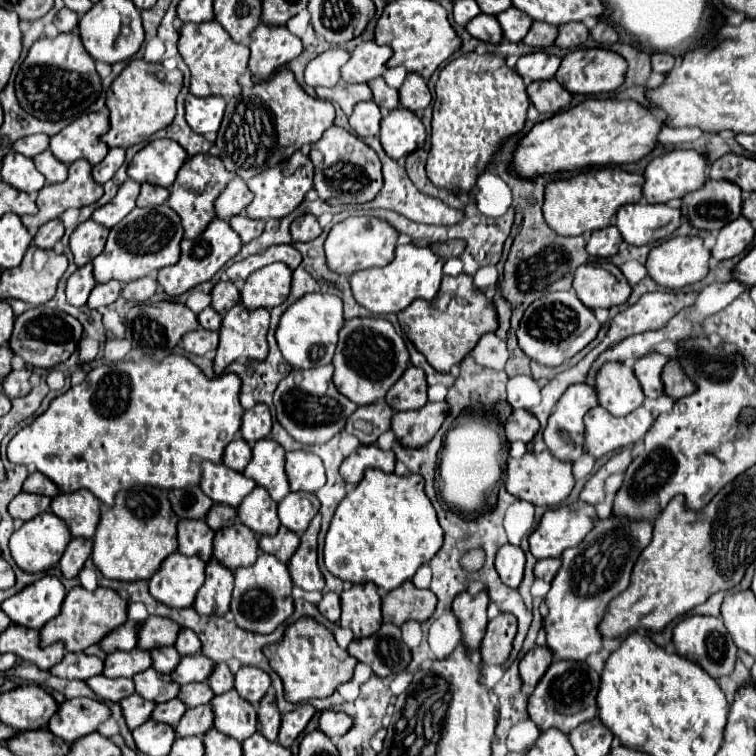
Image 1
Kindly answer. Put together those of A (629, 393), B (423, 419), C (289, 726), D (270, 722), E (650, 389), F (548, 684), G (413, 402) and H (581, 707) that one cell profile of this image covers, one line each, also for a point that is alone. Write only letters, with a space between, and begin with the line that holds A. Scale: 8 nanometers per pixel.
A
B
C
D
E
F H
G

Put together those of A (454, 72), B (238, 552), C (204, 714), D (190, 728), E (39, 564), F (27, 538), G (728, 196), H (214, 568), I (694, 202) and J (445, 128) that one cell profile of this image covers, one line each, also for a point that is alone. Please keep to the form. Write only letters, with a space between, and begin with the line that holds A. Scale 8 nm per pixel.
A J
B
C D
E F
G I
H

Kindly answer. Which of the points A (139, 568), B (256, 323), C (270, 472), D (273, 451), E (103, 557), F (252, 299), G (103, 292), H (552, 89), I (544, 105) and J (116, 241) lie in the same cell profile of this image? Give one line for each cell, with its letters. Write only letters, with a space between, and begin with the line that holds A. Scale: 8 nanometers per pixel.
A E
B
C D
F
G
H I
J

